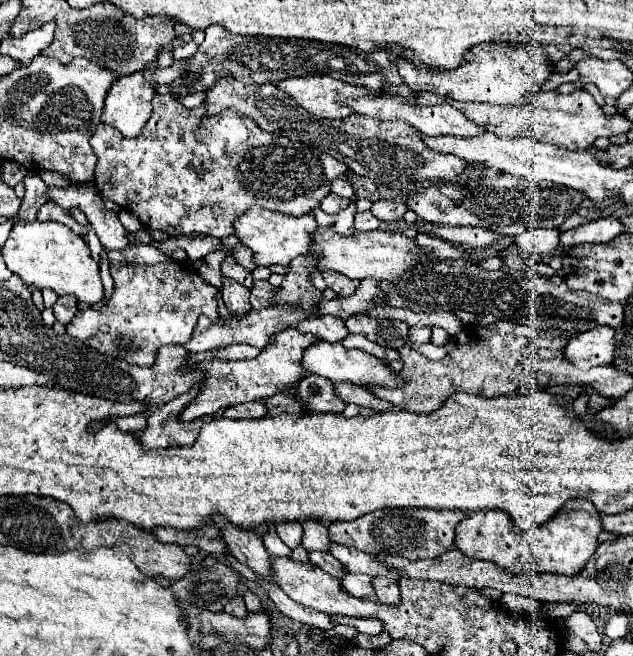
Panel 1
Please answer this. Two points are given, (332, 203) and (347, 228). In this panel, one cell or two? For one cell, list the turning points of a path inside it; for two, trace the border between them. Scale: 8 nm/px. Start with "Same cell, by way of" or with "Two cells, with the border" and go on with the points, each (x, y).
Two cells, with the border (320, 208), (325, 213), (335, 214), (344, 211), (345, 209), (347, 209), (347, 207), (349, 207), (350, 204), (353, 203)

